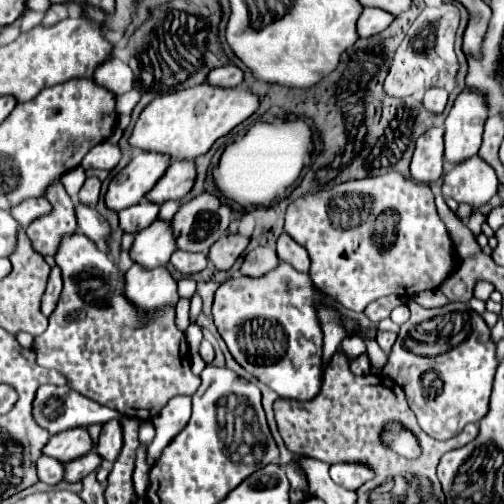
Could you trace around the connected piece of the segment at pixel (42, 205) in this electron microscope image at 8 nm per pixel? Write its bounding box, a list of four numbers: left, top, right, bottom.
[10,198,52,228]

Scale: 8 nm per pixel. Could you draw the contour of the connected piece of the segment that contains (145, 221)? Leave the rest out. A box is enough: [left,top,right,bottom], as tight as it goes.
[118,200,160,234]

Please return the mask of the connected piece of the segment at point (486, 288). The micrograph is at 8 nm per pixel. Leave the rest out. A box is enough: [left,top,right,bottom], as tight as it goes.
[474,280,494,302]

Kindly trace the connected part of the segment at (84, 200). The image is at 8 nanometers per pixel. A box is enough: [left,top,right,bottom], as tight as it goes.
[80,178,100,206]

